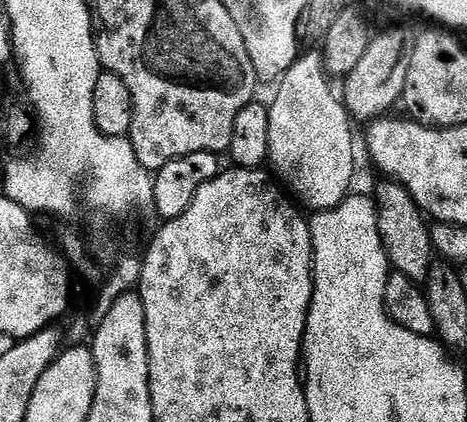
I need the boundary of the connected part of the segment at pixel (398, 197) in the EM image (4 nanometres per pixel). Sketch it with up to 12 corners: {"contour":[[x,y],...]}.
{"contour":[[379,182],[377,231],[393,270],[423,284],[430,227],[405,186]]}

